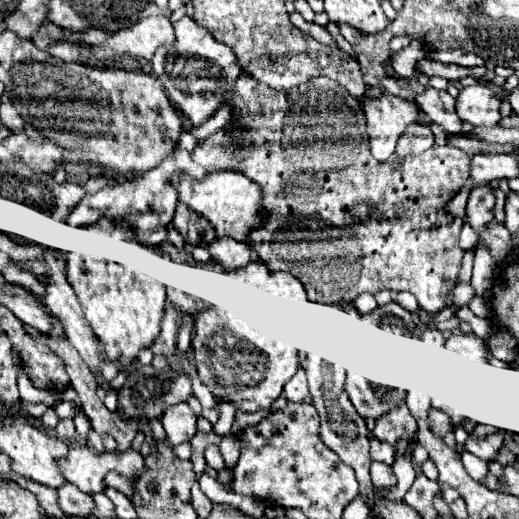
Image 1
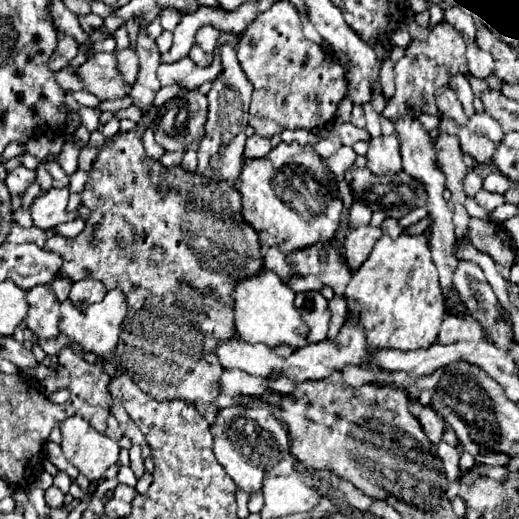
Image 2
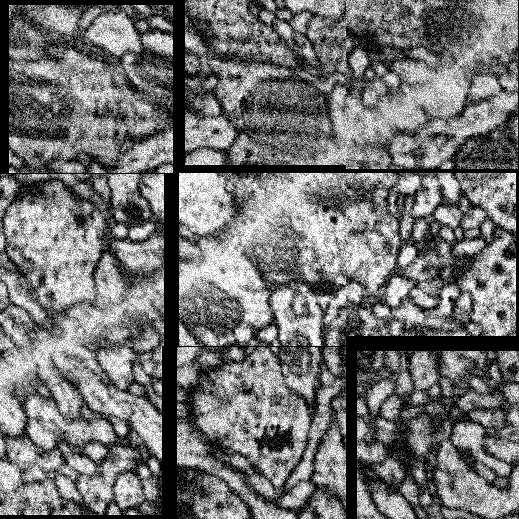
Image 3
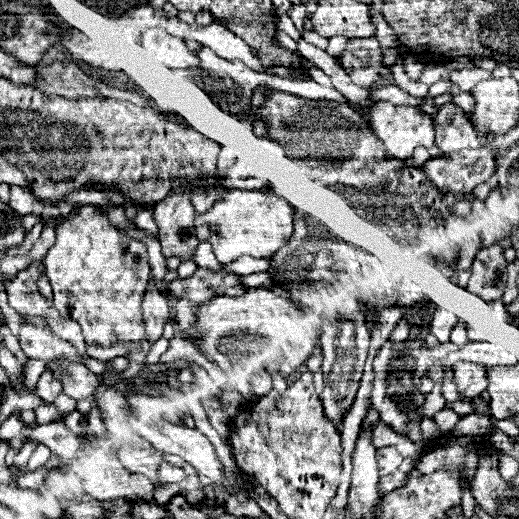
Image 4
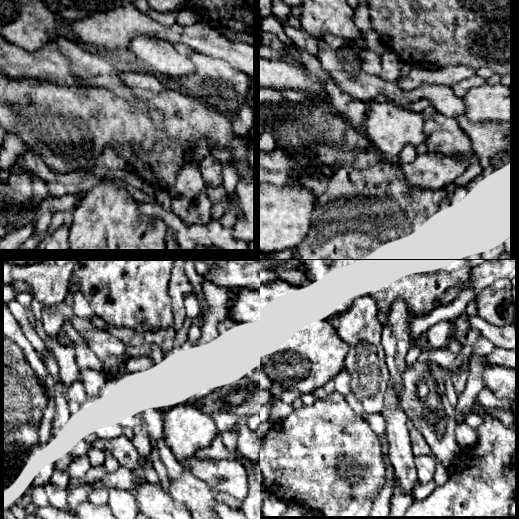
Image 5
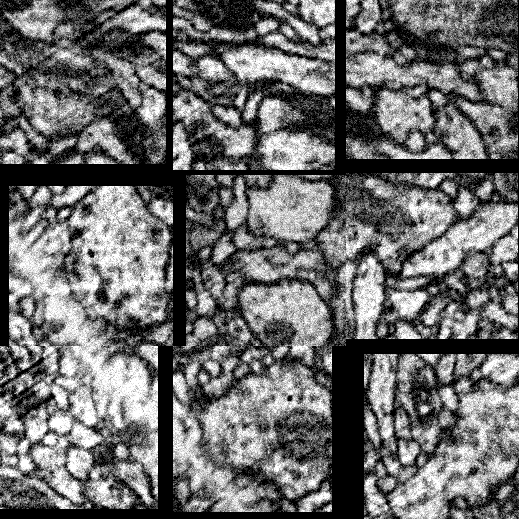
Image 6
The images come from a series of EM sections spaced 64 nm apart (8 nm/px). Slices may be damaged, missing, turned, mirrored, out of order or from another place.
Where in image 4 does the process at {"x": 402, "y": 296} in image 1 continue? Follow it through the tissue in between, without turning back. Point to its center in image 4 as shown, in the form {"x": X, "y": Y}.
{"x": 400, "y": 334}

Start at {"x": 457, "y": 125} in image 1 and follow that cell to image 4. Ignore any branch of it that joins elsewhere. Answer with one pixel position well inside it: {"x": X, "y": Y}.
{"x": 452, "y": 128}

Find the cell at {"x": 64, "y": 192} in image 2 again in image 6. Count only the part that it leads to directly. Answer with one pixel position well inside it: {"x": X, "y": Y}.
{"x": 466, "y": 202}

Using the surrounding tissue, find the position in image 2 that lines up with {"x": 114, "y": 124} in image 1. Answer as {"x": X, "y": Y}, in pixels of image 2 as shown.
{"x": 355, "y": 426}

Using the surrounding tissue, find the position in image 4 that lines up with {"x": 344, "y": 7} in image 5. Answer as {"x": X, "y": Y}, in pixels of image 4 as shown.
{"x": 356, "y": 5}

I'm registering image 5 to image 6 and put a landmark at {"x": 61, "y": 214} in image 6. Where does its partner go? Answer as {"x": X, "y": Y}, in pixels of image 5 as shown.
{"x": 59, "y": 216}

